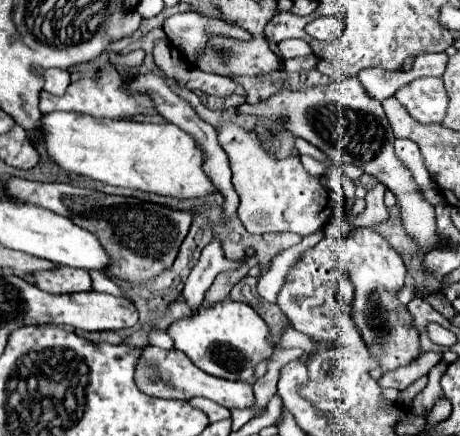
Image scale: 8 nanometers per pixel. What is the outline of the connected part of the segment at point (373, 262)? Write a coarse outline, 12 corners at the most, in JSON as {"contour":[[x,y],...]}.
{"contour":[[374,229],[342,249],[352,319],[384,373],[418,357],[396,291],[406,267]]}

